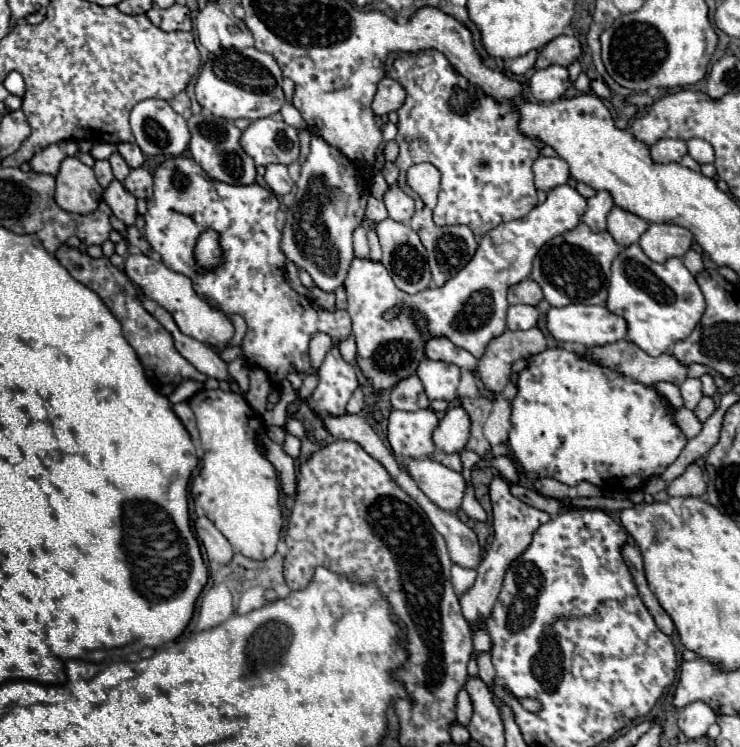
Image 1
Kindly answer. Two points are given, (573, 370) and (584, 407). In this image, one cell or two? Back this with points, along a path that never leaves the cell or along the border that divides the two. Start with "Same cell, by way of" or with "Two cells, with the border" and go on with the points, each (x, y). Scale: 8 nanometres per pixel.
Same cell, by way of (582, 389)

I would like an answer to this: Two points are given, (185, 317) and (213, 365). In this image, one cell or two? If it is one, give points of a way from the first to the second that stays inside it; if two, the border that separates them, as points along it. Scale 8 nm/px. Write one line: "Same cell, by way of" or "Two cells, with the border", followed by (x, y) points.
Two cells, with the border (159, 306), (162, 306), (172, 315), (176, 325), (184, 335), (189, 335), (202, 343), (207, 343), (219, 352)

